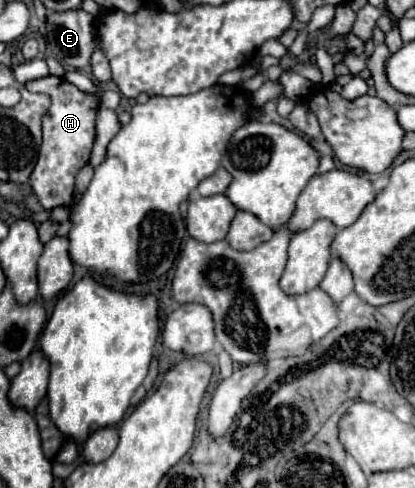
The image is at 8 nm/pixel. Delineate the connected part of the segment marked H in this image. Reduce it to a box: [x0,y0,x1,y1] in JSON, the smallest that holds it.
[26,76,98,210]

